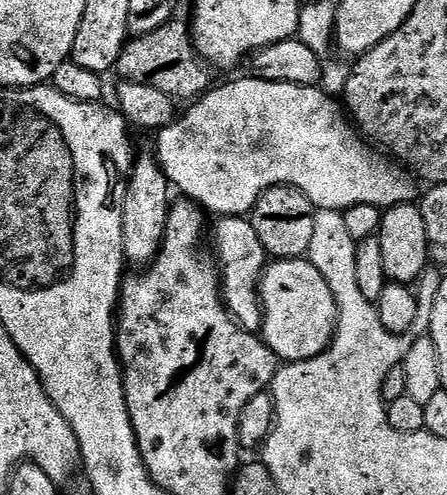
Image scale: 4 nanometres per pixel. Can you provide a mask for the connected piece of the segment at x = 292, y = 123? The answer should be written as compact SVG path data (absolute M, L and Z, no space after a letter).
M253 75L245 76L219 89L211 88L191 104L194 106L183 117L182 114L175 116L169 125L157 130L156 160L169 184L178 185L184 196L199 201L214 215L244 215L249 212L256 195L253 185L258 177L268 176L270 169L274 169L275 182L298 189L310 200L311 206L318 208L319 205L322 209L376 205L385 211L392 205L409 205L419 196L419 186L403 175L395 164L378 153L370 157L371 150L361 140L350 142L349 135L338 129L334 109L326 102L327 94L321 88L272 83Z

